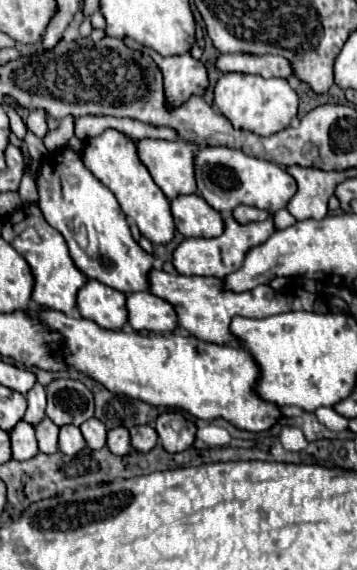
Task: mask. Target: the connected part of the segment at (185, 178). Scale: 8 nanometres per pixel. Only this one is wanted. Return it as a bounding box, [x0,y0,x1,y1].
[136,139,198,199]

